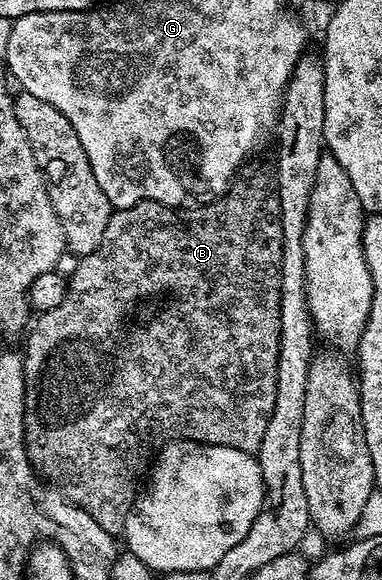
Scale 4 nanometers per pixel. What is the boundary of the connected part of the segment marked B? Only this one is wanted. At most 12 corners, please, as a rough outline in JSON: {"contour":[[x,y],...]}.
{"contour":[[269,173],[115,209],[22,348],[37,473],[123,533],[278,394]]}

